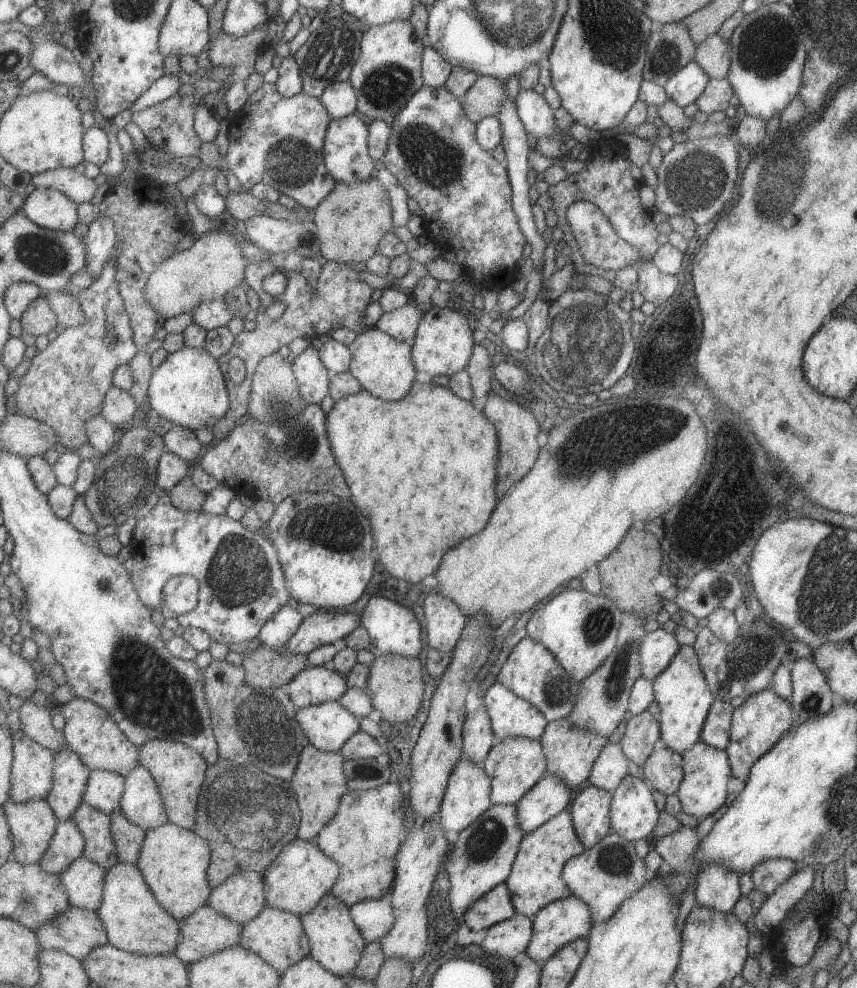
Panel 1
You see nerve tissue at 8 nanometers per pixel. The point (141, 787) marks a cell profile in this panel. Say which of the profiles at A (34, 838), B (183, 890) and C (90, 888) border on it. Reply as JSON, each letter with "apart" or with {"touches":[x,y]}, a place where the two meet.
{"A":"apart","B":{"touches":[157,827]},"C":"apart"}

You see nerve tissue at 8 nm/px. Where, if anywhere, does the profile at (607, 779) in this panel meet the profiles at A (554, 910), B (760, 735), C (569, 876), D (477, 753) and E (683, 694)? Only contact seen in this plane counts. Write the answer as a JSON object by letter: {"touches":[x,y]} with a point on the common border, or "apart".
{"A":"apart","B":"apart","C":"apart","D":"apart","E":"apart"}

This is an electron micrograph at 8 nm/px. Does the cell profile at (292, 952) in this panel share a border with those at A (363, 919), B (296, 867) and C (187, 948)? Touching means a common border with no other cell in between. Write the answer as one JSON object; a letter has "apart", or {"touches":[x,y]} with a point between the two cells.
{"A":"apart","B":{"touches":[283,910]},"C":{"touches":[241,934]}}

